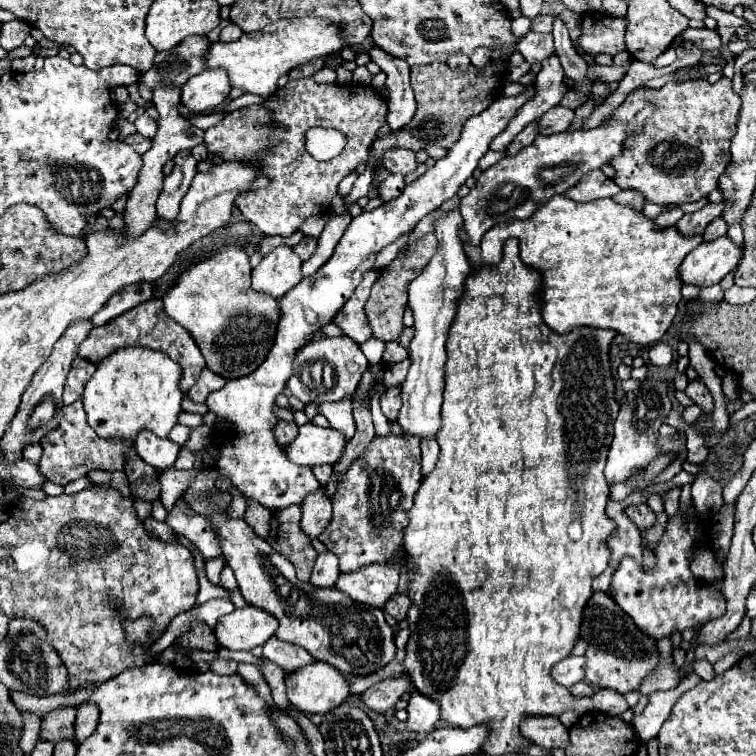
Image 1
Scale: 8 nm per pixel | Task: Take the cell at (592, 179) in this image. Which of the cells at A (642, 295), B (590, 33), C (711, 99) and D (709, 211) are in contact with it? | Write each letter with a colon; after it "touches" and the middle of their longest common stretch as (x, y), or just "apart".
A: touches (585, 201)
B: apart
C: touches (617, 184)
D: apart

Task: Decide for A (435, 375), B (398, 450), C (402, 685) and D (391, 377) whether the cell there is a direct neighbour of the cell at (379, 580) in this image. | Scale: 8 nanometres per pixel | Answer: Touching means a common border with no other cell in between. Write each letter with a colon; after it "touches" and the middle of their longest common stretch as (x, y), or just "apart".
A: apart
B: touches (366, 565)
C: apart
D: apart

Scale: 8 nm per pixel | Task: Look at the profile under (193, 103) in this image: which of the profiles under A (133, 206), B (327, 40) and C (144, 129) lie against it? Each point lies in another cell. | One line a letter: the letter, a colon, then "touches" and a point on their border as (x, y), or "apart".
A: touches (180, 98)
B: touches (224, 70)
C: apart

